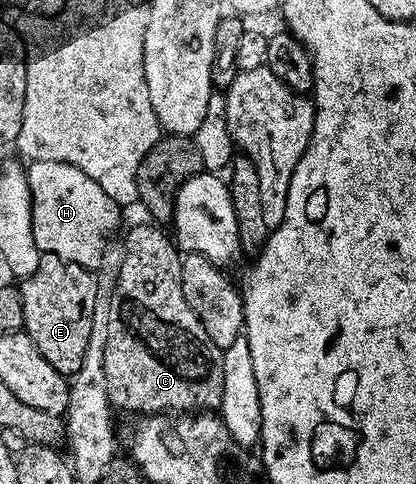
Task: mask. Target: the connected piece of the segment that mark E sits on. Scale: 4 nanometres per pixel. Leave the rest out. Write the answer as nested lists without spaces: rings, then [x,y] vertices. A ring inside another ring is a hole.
[[[53,253],[39,259],[39,267],[20,282],[23,305],[23,331],[39,347],[39,355],[69,379],[79,371],[90,338],[95,314],[98,278],[79,263],[67,262]]]

